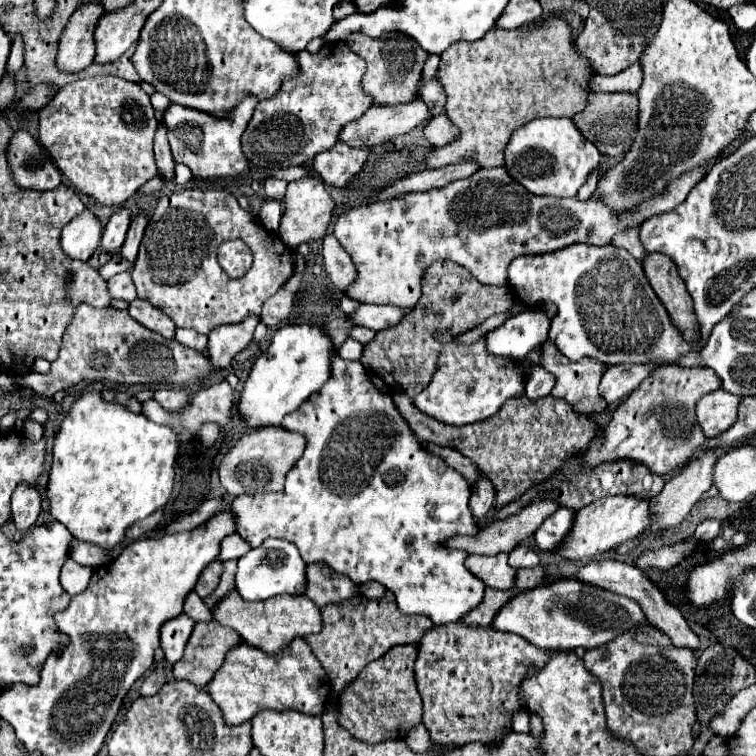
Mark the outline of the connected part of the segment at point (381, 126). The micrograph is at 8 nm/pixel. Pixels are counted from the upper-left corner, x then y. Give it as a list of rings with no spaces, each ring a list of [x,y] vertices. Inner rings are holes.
[[[417,98],[411,104],[401,104],[401,106],[371,106],[363,118],[357,118],[355,122],[347,122],[339,134],[339,142],[351,146],[351,148],[377,148],[383,142],[389,142],[401,134],[407,134],[419,124],[425,124],[429,120],[429,108],[421,98]]]

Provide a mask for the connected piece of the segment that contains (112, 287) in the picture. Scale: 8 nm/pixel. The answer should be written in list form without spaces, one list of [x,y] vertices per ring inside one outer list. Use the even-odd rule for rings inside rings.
[[[121,272],[113,278],[109,278],[107,280],[107,292],[111,294],[111,298],[119,298],[119,300],[127,300],[127,302],[137,298],[135,284],[133,284],[129,272]]]

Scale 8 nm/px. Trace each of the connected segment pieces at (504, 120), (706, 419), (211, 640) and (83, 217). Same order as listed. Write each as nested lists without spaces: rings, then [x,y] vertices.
[[[547,18],[543,22],[537,22],[525,26],[523,30],[503,30],[493,28],[487,32],[481,40],[475,42],[455,42],[441,54],[441,64],[437,78],[441,80],[445,92],[447,92],[447,116],[459,126],[461,136],[443,146],[435,148],[427,158],[427,168],[443,168],[447,164],[457,164],[463,160],[473,160],[481,168],[491,166],[503,166],[503,152],[505,146],[513,134],[513,130],[525,126],[527,122],[535,118],[547,118],[547,116],[571,116],[583,110],[587,104],[589,94],[589,78],[591,78],[591,66],[585,58],[579,58],[575,52],[575,46],[571,44],[571,28],[569,24],[559,18]]]
[[[713,390],[711,394],[703,396],[695,404],[697,422],[707,438],[713,438],[715,434],[721,434],[735,422],[735,412],[741,398],[735,394],[729,394],[725,390]]]
[[[217,620],[197,622],[195,628],[193,628],[191,638],[189,638],[189,642],[187,642],[187,648],[185,648],[183,658],[173,666],[173,676],[175,676],[175,680],[187,680],[187,682],[195,684],[197,688],[205,688],[205,686],[211,682],[211,678],[215,676],[215,672],[221,668],[221,664],[223,664],[223,660],[225,660],[225,654],[227,654],[231,648],[239,646],[241,642],[243,642],[243,640],[241,640],[241,636],[239,636],[235,630],[231,630],[231,628],[227,628],[227,626],[221,626]]]
[[[85,210],[63,228],[61,248],[69,258],[87,262],[95,248],[99,246],[101,232],[103,232],[101,222],[89,210]]]

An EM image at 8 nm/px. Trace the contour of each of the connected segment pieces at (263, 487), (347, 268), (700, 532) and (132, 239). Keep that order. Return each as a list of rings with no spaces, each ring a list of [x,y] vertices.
[[[279,426],[255,430],[237,440],[237,444],[225,452],[219,464],[219,478],[225,486],[227,494],[241,496],[241,494],[261,494],[261,492],[279,492],[283,490],[285,474],[297,464],[303,456],[307,440],[301,434],[285,432]]]
[[[327,234],[323,244],[323,266],[331,278],[331,282],[339,288],[345,290],[353,280],[355,280],[355,268],[349,258],[349,254],[341,248],[337,238],[333,234]]]
[[[705,520],[705,522],[701,522],[699,526],[697,526],[697,530],[695,530],[695,540],[699,540],[699,542],[711,542],[713,538],[717,538],[719,536],[719,522],[717,520]]]
[[[139,214],[139,216],[131,222],[129,232],[127,232],[127,238],[125,238],[125,242],[123,242],[123,246],[121,246],[121,252],[119,252],[121,258],[125,258],[127,262],[135,262],[145,226],[147,226],[147,216],[143,216],[143,214]]]

